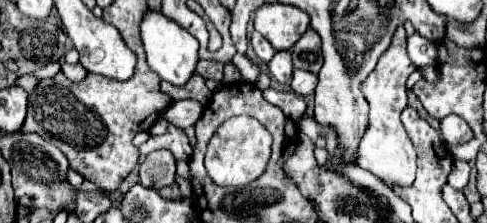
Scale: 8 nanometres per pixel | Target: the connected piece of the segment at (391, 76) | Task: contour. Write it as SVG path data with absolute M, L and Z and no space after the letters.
M399 26L395 30L391 46L381 54L375 70L361 84L363 96L369 102L369 126L363 132L363 138L355 152L357 166L371 170L387 186L403 186L403 188L413 184L413 176L415 176L415 150L399 118L407 106L405 82L409 74L415 72L415 66L409 60L405 46L407 46L407 34L405 34L405 28Z

